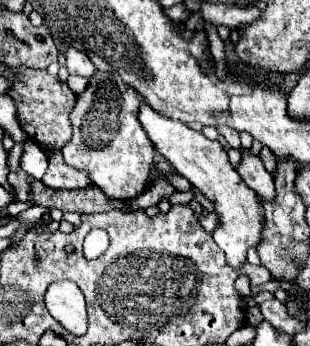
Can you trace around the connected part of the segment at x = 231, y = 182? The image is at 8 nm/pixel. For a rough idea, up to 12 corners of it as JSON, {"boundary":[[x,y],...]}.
{"boundary":[[146,103],[138,119],[182,177],[214,201],[234,269],[260,241],[258,195],[218,141]]}

